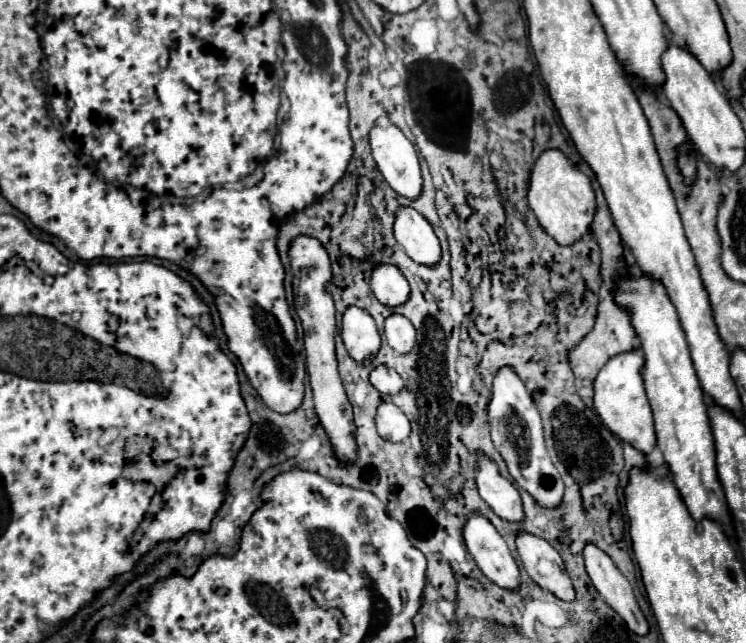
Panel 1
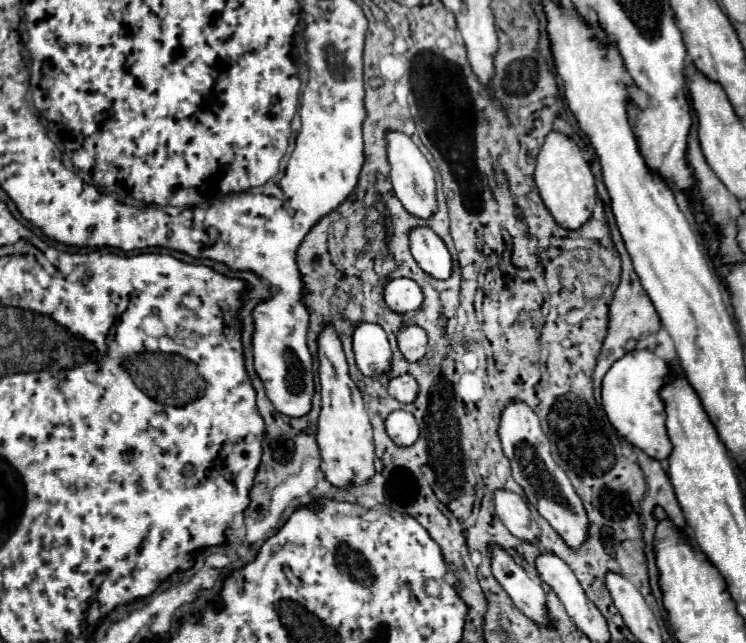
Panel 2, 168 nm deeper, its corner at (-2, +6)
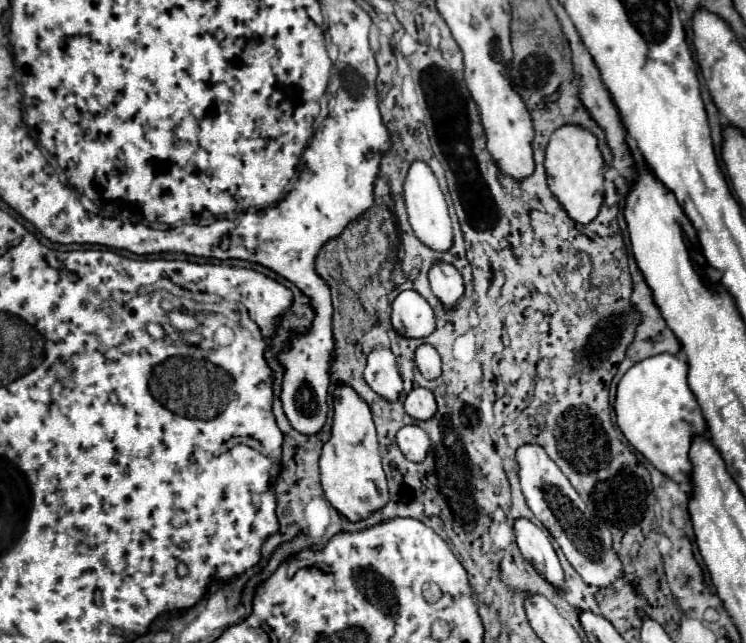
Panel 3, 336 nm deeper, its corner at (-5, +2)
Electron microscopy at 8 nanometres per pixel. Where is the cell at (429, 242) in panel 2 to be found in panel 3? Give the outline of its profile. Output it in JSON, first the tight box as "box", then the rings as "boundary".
{"box":[429,260,463,308],"boundary":[[[441,260],[433,262],[431,270],[429,270],[429,282],[431,282],[431,290],[433,294],[443,302],[443,306],[451,308],[461,296],[463,296],[463,278],[461,272],[451,266],[445,264]]]}

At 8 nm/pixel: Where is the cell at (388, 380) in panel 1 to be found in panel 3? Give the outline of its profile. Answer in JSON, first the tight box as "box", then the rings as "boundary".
{"box":[405,386,437,420],"boundary":[[[413,386],[413,390],[405,396],[405,412],[415,420],[429,420],[437,410],[435,398],[427,388]]]}

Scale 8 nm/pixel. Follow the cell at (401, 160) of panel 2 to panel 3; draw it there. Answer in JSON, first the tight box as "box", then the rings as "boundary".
{"box":[403,160,453,252],"boundary":[[[415,160],[409,166],[409,172],[403,184],[403,198],[405,198],[405,208],[409,214],[409,224],[415,236],[433,250],[441,250],[441,252],[449,250],[453,246],[453,228],[447,214],[447,202],[437,184],[437,178],[433,176],[431,168],[423,160]]]}

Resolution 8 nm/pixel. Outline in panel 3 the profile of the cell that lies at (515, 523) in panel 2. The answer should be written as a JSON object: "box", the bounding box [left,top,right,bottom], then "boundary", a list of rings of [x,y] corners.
{"box":[515,518,563,588],"boundary":[[[517,518],[515,524],[515,536],[517,536],[517,546],[521,554],[525,556],[527,562],[533,564],[533,568],[553,586],[563,588],[563,570],[559,566],[559,558],[553,550],[553,544],[543,528],[533,524],[527,518]]]}

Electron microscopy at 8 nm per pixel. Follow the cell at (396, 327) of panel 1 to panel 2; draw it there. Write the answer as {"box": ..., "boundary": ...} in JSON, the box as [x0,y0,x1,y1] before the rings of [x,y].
{"box":[398,326,428,362],"boundary":[[[406,326],[402,332],[398,332],[398,346],[408,362],[418,362],[428,352],[426,332],[418,326]]]}

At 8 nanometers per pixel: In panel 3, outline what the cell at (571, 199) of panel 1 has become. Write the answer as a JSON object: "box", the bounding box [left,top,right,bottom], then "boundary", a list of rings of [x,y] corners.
{"box":[545,124,603,224],"boundary":[[[573,124],[561,126],[551,134],[551,140],[545,150],[545,170],[547,170],[547,186],[551,194],[557,198],[561,208],[569,214],[571,220],[579,224],[589,224],[603,204],[603,158],[597,148],[597,138]]]}

